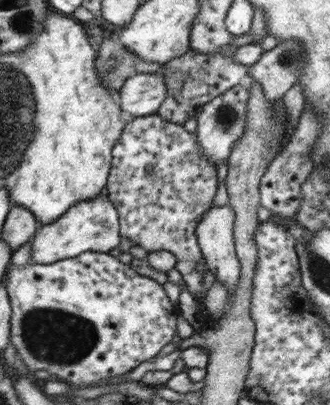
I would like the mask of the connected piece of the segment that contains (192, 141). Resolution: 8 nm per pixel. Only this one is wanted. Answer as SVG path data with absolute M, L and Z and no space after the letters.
M158 113L135 117L125 124L120 138L111 150L112 164L107 178L108 199L119 214L121 238L128 238L132 244L144 248L147 252L167 250L176 255L176 270L183 276L186 290L202 304L205 297L199 297L203 276L197 264L203 262L203 256L197 243L195 230L201 216L208 210L219 184L216 167L203 153L197 141L197 134L187 132L181 124L164 120Z

